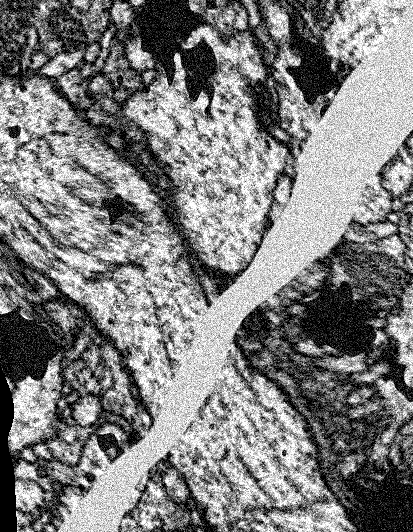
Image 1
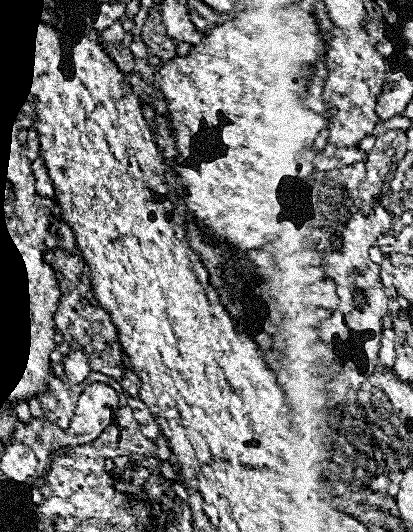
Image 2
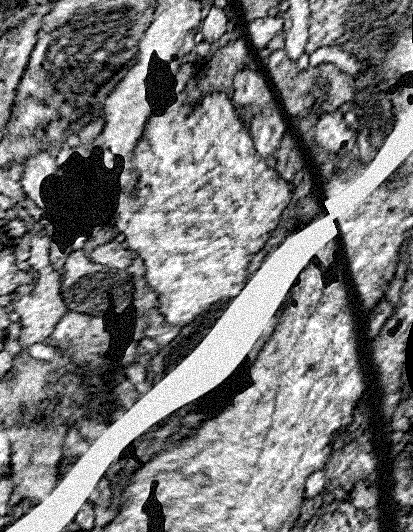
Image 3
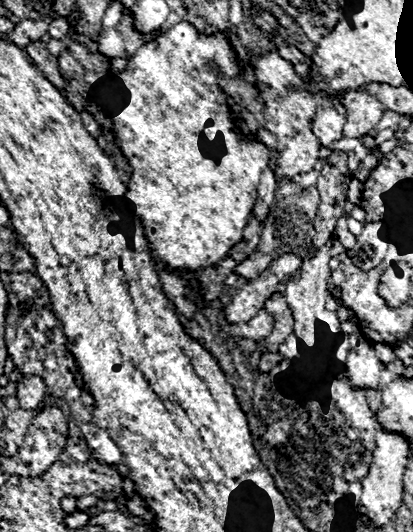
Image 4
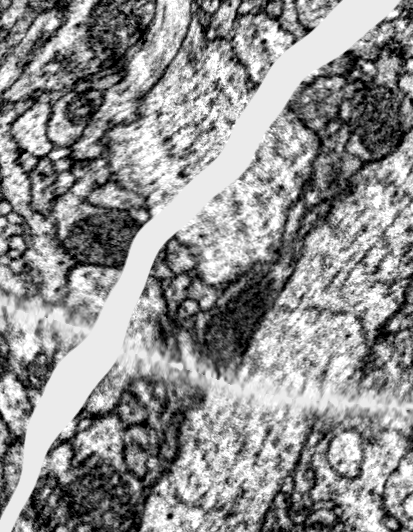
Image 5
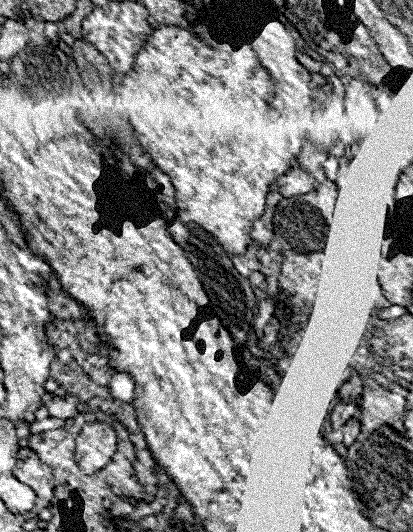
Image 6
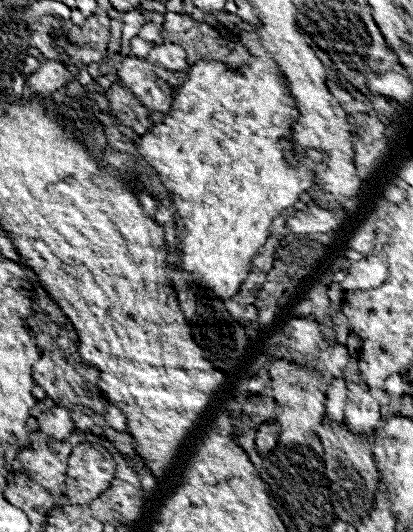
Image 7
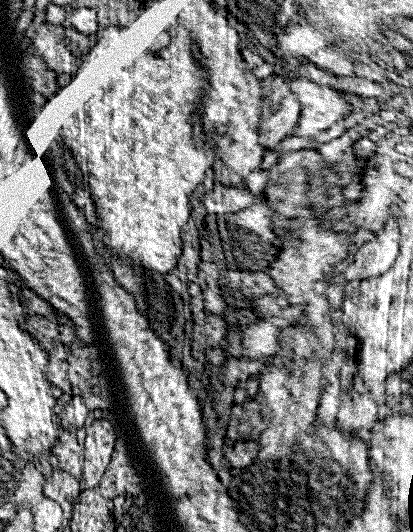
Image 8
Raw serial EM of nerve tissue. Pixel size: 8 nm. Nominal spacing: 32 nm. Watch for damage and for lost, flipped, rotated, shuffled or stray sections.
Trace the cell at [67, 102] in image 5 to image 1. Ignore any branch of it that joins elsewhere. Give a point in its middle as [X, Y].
[399, 171]

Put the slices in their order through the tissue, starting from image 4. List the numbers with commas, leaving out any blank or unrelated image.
4, 1, 2, 8, 7, 3, 6, 5

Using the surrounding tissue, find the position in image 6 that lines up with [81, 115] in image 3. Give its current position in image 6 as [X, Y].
[314, 49]

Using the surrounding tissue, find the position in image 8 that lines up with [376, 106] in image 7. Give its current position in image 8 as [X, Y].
[285, 64]

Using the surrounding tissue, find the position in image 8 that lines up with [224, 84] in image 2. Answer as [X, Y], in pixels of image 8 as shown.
[116, 122]

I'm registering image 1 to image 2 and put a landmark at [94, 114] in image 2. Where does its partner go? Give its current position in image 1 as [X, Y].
[28, 145]

